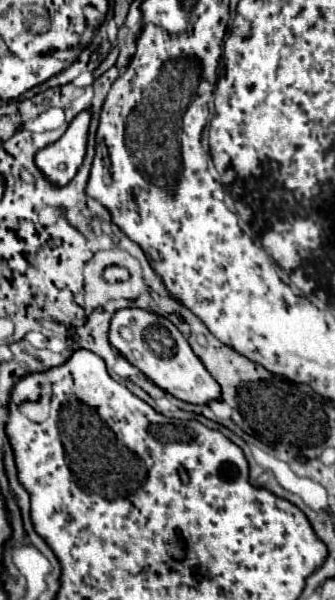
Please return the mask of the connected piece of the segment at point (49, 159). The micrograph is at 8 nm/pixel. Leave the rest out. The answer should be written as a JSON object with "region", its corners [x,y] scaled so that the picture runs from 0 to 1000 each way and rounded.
{"region":[[[239,187],[185,223],[179,233],[131,243],[107,253],[107,277],[149,297],[167,310],[203,307],[233,280],[245,277],[257,257],[257,227],[269,210],[269,187]]]}

